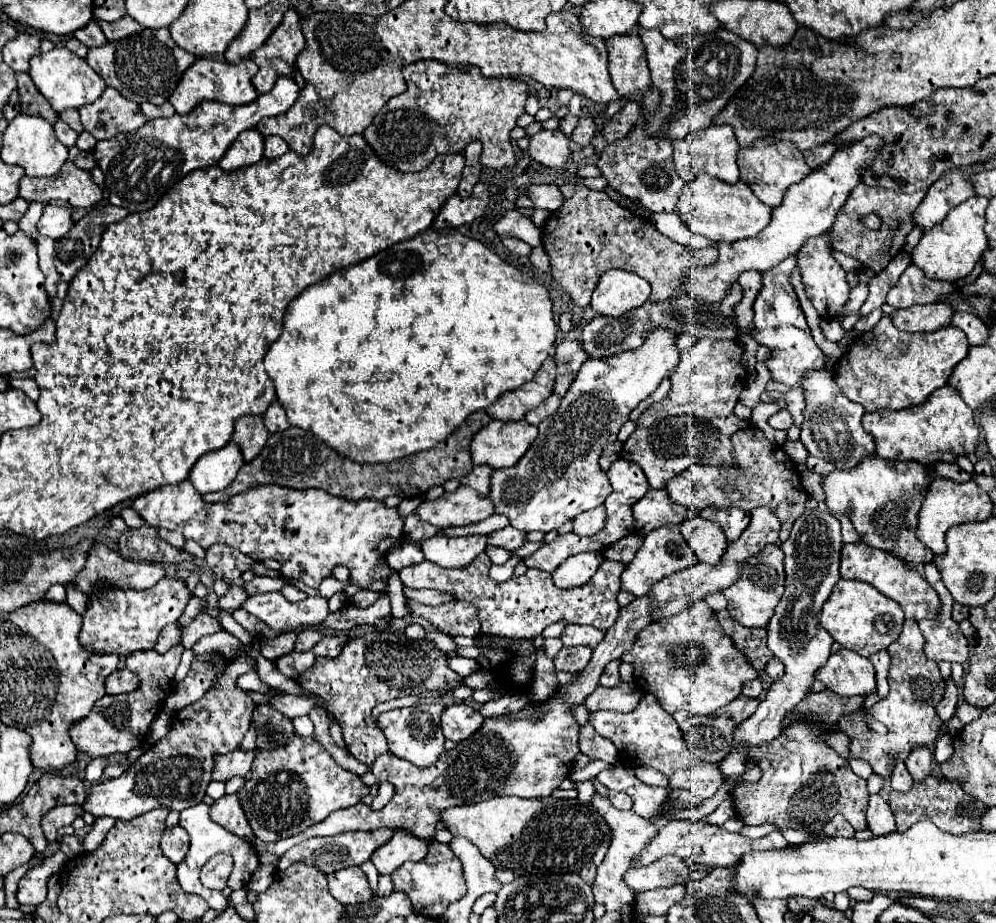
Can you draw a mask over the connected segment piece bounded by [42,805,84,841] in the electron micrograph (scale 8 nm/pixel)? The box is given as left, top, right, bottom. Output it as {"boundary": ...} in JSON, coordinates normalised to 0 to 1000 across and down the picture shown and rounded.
{"boundary":[[[60,872],[54,874],[50,881],[46,881],[46,885],[42,887],[42,898],[48,911],[56,911],[56,900],[64,894],[72,894],[72,889],[76,885],[84,883],[84,876],[80,876],[80,872]]]}

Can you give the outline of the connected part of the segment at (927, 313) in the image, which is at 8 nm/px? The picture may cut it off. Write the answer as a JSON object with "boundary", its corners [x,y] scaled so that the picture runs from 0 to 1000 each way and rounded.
{"boundary":[[[952,328],[936,330],[916,330],[912,335],[902,335],[896,341],[896,350],[902,359],[910,361],[932,361],[954,352],[958,335]]]}

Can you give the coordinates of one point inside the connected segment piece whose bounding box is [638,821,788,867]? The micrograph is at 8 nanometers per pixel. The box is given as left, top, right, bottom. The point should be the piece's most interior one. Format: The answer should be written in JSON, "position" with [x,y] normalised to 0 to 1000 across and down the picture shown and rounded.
{"position":[716,915]}

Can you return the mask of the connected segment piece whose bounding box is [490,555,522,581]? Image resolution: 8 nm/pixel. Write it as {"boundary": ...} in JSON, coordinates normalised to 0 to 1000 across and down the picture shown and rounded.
{"boundary":[[[514,601],[510,608],[508,608],[508,612],[504,614],[500,614],[500,612],[494,612],[494,616],[492,616],[492,625],[496,627],[496,629],[508,629],[508,627],[512,627],[514,625],[514,621],[516,621],[516,614],[522,610],[524,606],[522,603],[518,603],[518,601]]]}

